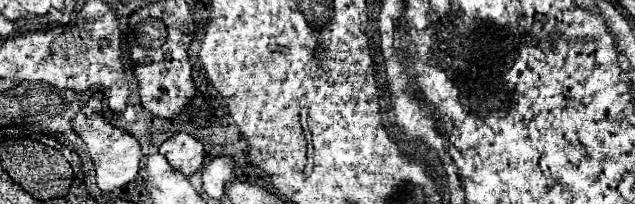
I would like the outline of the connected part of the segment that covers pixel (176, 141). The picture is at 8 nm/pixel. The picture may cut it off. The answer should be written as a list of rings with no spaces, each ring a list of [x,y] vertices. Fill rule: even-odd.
[[[176,133],[166,139],[158,149],[172,167],[180,169],[184,175],[192,175],[204,163],[204,147],[198,139],[188,133]]]

